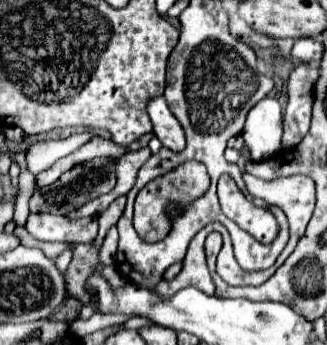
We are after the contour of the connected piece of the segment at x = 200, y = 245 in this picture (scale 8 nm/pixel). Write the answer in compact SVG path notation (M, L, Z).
M198 233L188 247L188 253L182 261L182 271L172 279L172 281L160 281L156 285L158 293L166 293L166 297L170 297L170 293L178 293L178 289L184 287L196 287L202 289L208 295L214 295L215 286L206 269L206 259L204 259L204 239L208 233Z

